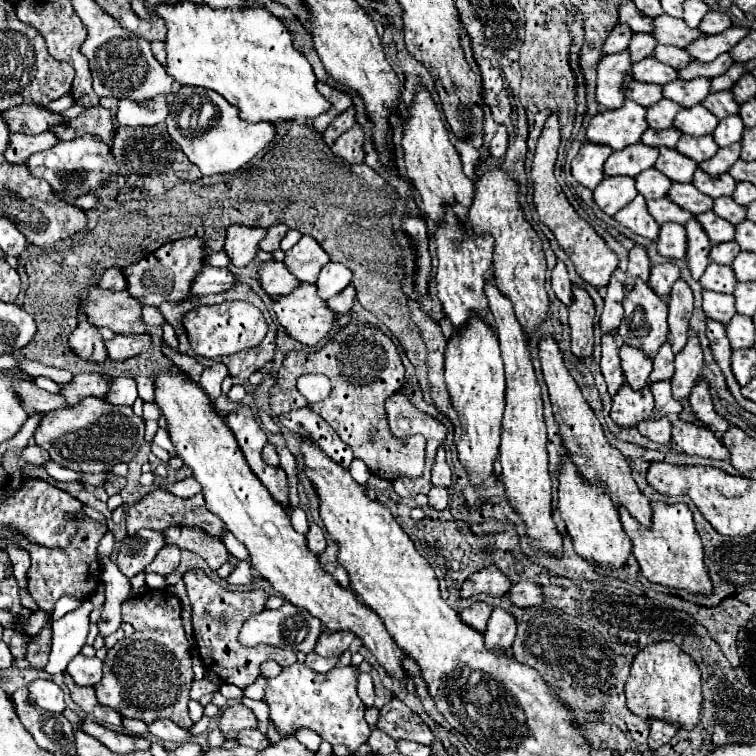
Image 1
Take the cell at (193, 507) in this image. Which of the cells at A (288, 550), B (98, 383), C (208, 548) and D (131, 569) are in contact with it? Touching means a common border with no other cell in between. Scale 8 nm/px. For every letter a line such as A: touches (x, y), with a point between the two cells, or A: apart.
A: touches (212, 512)
B: apart
C: touches (194, 526)
D: touches (137, 531)

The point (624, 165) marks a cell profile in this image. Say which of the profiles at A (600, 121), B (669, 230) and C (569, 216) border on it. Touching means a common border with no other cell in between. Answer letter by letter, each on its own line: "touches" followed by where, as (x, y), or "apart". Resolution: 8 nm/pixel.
A: touches (627, 146)
B: apart
C: apart

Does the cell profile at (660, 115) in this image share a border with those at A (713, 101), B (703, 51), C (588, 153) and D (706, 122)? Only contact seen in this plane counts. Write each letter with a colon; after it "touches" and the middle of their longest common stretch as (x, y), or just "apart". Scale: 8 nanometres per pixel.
A: apart
B: apart
C: apart
D: touches (677, 115)

